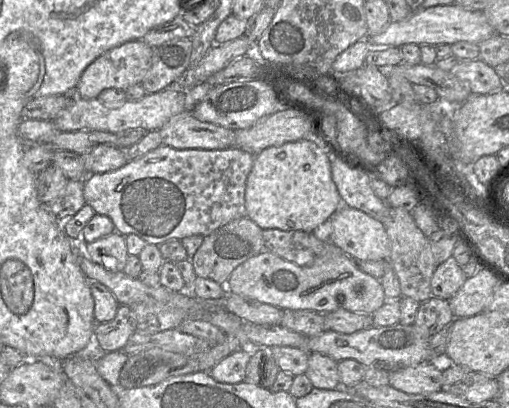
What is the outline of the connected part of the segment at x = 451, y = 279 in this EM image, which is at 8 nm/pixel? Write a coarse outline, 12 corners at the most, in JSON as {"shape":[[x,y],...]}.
{"shape":[[451,256],[438,264],[432,296],[449,300],[464,284],[463,266]]}

